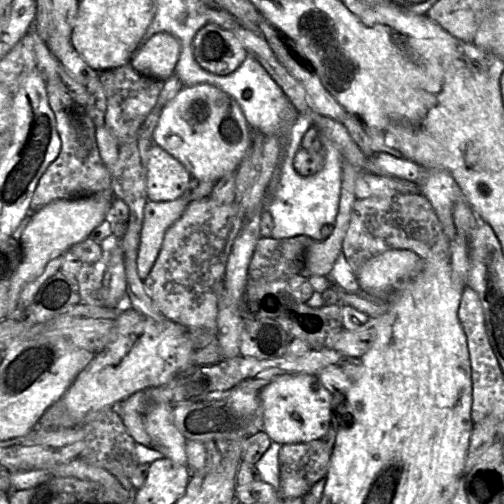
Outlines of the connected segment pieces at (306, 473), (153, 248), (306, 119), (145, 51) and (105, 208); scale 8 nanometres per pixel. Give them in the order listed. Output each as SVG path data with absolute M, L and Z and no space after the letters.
M323 438L283 445L279 453L280 480L284 475L297 474L313 486L326 477L332 451Z
M189 190L173 201L149 201L146 204L137 257L137 272L141 280L150 274L167 229L182 216L189 204Z
M305 115L298 116L290 124L289 134L278 164L280 173L278 188L269 206L269 212L274 222L270 237L274 239L307 236L314 241L323 240L321 228L324 225L334 225L339 213L344 162L340 152L322 137L323 168L318 173L308 177L300 176L294 168L295 156L301 147L301 141L311 127L312 121L309 116Z
M159 32L137 50L131 65L144 76L167 80L174 74L180 52L181 44L175 36Z
M112 178L112 187L106 191L94 194L94 195L90 195L90 196L86 196L86 197L79 197L79 198L74 198L74 199L68 199L68 200L58 200L55 202L52 202L48 205L45 205L43 207L41 207L40 209L38 209L30 218L22 236L21 236L21 247L22 247L22 251L23 251L23 258L22 261L15 273L15 275L13 276L13 278L11 279L10 283L9 283L9 305L10 305L10 311L14 312L14 308L16 303L18 302L19 299L19 295L22 291L22 289L31 281L33 281L35 278L37 278L44 270L46 264L54 257L58 256L59 254L64 253L65 251L67 251L71 246L73 246L74 244L77 244L81 241L83 241L85 238L89 237L91 232L99 225L101 224L108 216L108 212L110 210L110 208L112 207L112 203L114 200L115 196L114 196L114 192L113 192L113 178Z

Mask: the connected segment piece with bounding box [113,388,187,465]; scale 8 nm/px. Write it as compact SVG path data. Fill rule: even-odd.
M148 388L135 392L113 408L136 443L153 448L163 453L166 458L187 465L186 438L174 424L174 405L155 401L151 398L150 388Z

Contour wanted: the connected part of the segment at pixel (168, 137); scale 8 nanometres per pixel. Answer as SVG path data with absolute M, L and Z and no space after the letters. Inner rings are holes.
M209 84L183 86L162 112L153 133L154 144L181 162L193 179L215 183L235 173L248 154L251 140L251 126L239 104L224 91Z

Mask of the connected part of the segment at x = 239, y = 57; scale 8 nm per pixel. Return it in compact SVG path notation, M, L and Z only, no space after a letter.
M214 23L197 31L193 54L201 68L215 75L234 72L248 56L245 46L232 31Z

